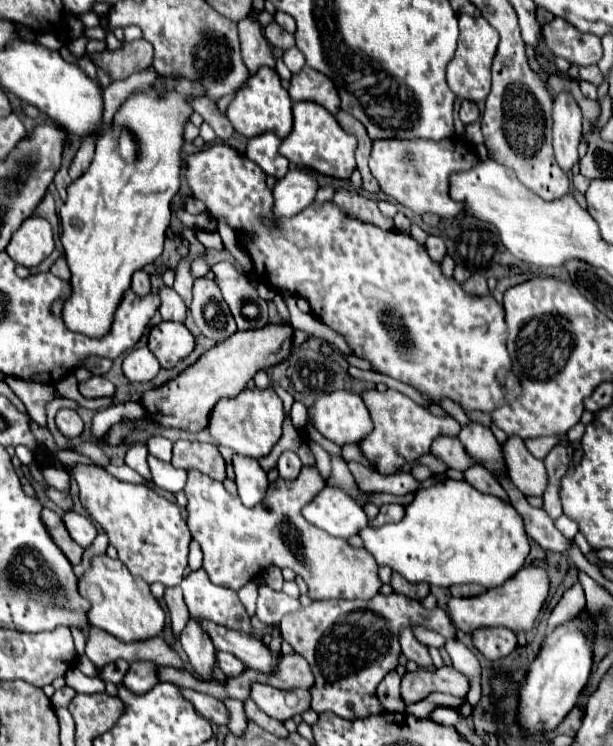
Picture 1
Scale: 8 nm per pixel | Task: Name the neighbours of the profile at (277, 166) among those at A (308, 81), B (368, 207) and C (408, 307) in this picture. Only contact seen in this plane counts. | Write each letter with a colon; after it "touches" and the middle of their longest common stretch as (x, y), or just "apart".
A: apart
B: apart
C: touches (256, 164)

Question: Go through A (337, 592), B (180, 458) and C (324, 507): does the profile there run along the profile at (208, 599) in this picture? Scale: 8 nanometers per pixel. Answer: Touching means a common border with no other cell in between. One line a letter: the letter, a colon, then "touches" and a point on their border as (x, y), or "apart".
A: touches (215, 584)
B: apart
C: apart

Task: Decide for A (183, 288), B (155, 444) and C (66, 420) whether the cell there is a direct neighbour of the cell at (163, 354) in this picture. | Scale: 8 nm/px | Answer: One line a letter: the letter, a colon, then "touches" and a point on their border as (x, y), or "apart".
A: apart
B: apart
C: apart

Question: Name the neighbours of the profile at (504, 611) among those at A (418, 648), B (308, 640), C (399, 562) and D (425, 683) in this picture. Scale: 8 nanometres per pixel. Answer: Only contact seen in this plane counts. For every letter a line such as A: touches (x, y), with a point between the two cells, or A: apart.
A: apart
B: touches (451, 621)
C: touches (506, 579)
D: apart

